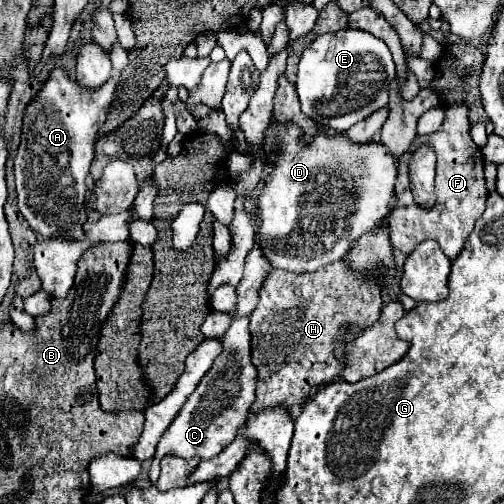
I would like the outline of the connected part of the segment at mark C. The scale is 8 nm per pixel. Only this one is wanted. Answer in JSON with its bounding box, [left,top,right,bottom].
[149,317,255,485]

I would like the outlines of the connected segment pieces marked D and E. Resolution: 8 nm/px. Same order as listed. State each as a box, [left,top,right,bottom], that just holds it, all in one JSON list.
[[257,123,397,273],[295,27,395,131]]

